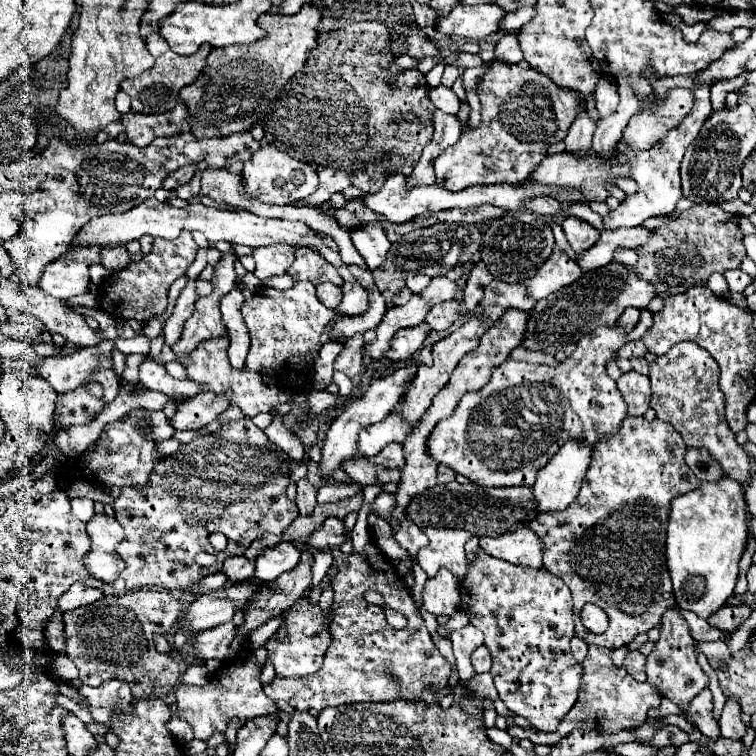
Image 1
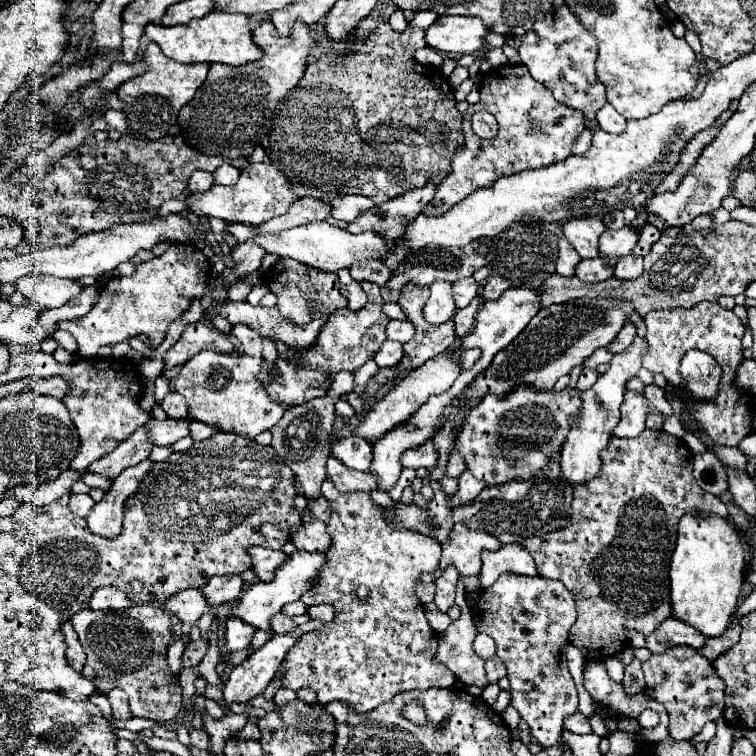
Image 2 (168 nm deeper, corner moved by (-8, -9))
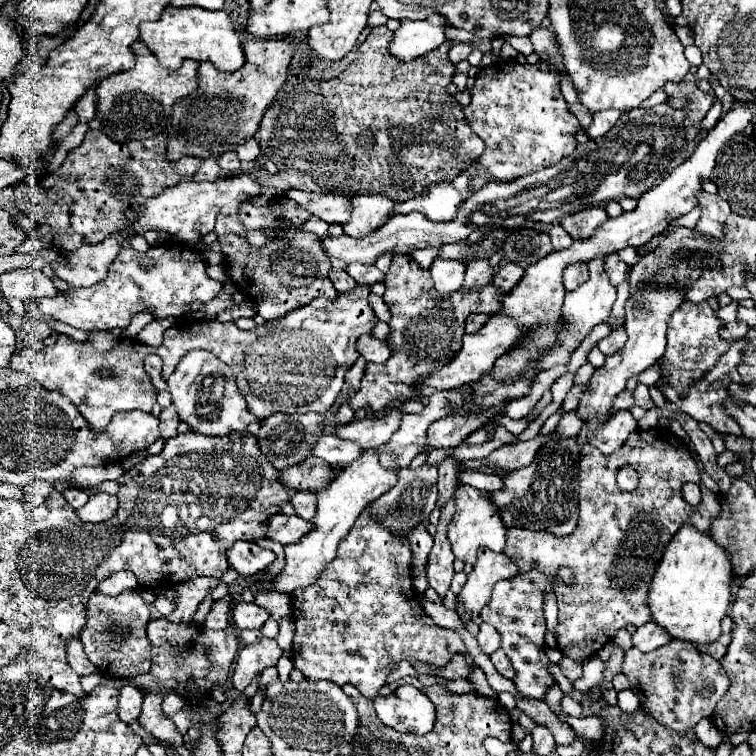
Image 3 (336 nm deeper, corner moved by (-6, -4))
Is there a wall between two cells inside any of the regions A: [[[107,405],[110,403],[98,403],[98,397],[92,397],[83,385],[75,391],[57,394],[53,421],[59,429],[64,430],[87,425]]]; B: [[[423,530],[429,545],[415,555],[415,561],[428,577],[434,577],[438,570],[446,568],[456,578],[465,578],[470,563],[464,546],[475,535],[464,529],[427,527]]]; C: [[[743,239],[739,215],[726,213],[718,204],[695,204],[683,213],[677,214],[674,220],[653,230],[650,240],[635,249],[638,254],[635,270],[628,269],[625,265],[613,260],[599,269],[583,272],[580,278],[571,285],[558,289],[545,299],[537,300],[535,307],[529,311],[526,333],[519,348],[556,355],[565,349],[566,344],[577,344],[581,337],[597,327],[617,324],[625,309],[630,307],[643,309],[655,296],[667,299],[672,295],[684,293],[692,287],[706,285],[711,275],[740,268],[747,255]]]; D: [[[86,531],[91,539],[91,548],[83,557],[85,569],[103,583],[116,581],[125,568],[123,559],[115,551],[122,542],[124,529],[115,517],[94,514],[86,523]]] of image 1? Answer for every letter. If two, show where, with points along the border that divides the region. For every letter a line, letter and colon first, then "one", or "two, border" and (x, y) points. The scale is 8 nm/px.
A: one
B: one
C: two, border (635, 270), (640, 277), (647, 280), (653, 286), (655, 295)
D: one

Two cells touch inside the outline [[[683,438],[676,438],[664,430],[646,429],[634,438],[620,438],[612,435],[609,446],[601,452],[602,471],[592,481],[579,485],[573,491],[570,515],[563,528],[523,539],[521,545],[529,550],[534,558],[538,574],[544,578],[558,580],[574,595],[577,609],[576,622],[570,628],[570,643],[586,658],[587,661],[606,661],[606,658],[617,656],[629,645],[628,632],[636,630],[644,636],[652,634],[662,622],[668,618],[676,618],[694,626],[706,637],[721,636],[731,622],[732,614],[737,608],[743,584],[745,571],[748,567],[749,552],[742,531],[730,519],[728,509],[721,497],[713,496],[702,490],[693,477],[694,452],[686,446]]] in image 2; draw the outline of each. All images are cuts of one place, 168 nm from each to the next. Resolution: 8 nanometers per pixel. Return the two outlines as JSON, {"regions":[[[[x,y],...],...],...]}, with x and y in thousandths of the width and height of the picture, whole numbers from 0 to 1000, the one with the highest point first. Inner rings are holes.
{"regions":[[[[862,567],[839,579],[810,575],[806,590],[795,598],[795,627],[758,649],[747,696],[689,717],[706,738],[713,762],[743,770],[759,787],[763,816],[754,831],[754,851],[776,874],[802,874],[816,868],[832,853],[833,833],[858,841],[876,823],[890,816],[885,751],[899,685],[905,680],[964,684],[954,657],[933,651],[921,640],[917,631],[919,601],[902,581],[878,569]]],[[[905,680],[898,688],[896,700],[896,717],[888,735],[886,763],[886,796],[890,817],[902,820],[918,828],[934,843],[954,841],[967,823],[968,812],[975,804],[983,772],[985,755],[989,750],[991,730],[988,717],[980,708],[981,702],[966,684],[947,680],[934,683],[917,683]]]]}

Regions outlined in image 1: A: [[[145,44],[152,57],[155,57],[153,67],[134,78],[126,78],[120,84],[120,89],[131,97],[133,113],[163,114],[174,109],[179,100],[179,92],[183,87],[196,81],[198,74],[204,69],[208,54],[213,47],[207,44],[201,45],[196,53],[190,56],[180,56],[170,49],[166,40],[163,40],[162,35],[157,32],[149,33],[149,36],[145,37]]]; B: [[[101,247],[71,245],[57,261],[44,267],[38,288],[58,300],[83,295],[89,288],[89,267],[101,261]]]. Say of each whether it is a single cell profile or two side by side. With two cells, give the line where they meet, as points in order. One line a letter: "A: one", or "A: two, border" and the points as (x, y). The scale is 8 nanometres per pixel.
A: one
B: one

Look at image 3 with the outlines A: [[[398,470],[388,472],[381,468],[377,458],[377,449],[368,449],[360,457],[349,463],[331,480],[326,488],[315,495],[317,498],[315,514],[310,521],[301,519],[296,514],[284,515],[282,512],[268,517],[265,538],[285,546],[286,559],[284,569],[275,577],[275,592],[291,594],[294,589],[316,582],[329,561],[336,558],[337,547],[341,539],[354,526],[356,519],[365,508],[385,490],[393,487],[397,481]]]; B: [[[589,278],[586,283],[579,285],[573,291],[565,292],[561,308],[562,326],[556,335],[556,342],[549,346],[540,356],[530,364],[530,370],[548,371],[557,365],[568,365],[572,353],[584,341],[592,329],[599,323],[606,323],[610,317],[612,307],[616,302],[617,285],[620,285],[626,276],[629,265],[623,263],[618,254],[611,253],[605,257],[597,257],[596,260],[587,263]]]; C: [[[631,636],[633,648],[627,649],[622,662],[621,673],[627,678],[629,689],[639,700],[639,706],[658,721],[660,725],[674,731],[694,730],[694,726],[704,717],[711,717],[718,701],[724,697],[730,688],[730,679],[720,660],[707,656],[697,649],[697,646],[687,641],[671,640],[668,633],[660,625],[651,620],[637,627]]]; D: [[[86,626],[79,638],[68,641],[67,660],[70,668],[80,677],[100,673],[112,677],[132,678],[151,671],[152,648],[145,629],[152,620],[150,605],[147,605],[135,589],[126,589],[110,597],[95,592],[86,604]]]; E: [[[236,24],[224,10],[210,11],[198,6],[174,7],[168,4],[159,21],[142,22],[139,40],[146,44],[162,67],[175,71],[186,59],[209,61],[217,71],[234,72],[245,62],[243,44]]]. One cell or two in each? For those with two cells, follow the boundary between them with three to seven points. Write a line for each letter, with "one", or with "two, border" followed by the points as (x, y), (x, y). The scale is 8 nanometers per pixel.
A: two, border (310, 521), (310, 528), (299, 541), (285, 546)
B: two, border (605, 257), (602, 264), (603, 271), (607, 275), (607, 279), (615, 287)
C: two, border (670, 639), (668, 642), (650, 651), (641, 651), (638, 648), (633, 648)
D: two, border (79, 638), (82, 643), (83, 652), (97, 670)
E: one

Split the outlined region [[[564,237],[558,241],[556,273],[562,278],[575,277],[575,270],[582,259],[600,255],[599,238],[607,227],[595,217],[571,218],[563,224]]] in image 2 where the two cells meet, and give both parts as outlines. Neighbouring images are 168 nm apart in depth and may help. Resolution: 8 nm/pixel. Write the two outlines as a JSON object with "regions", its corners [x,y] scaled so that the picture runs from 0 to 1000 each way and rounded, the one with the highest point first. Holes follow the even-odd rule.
{"regions":[[[[787,287],[755,288],[745,296],[745,311],[770,343],[794,337],[792,315],[803,300],[799,292]]],[[[749,313],[739,315],[738,319],[738,341],[735,347],[735,361],[743,368],[761,366],[761,357],[770,341],[759,327],[754,324]]]]}

